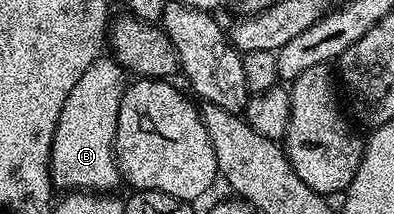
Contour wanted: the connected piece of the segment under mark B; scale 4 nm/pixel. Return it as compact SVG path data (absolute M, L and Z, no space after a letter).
M100 57L81 73L81 78L61 109L57 129L51 146L51 178L56 184L61 183L65 189L75 189L77 185L87 185L89 189L109 189L115 182L120 182L119 168L115 162L115 134L117 133L117 113L121 109L121 97L125 86L125 71L111 57Z

